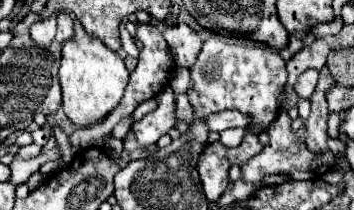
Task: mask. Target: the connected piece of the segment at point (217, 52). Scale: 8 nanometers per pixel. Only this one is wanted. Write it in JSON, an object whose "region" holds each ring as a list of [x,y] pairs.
{"region":[[[219,39],[203,41],[203,49],[191,67],[191,87],[187,91],[189,103],[197,115],[237,109],[251,119],[251,125],[267,129],[279,113],[279,95],[287,83],[287,67],[277,49],[225,43]]]}

